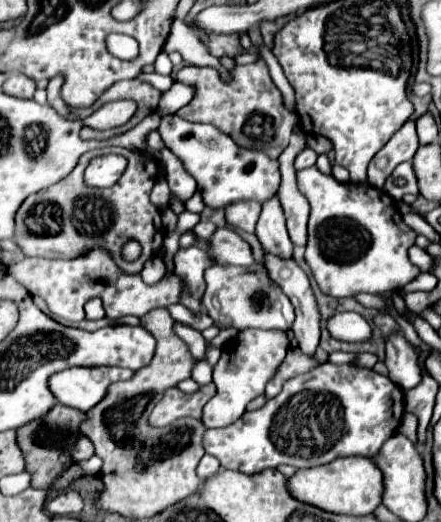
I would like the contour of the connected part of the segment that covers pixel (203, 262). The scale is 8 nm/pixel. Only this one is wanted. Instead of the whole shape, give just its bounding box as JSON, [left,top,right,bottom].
[173,246,213,312]

